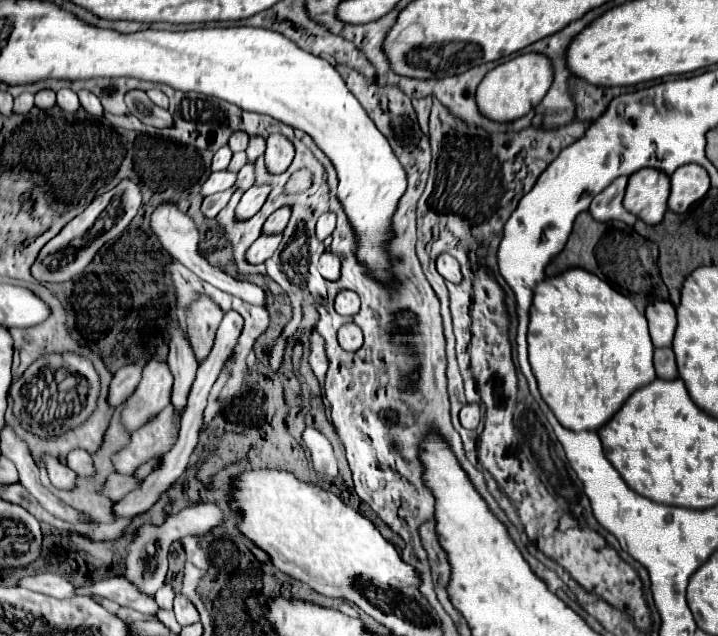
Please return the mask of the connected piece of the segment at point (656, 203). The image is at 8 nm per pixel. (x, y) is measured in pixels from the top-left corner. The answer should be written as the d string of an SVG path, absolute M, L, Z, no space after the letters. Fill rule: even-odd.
M639 169L629 177L623 205L647 225L657 225L667 211L669 177L659 169Z

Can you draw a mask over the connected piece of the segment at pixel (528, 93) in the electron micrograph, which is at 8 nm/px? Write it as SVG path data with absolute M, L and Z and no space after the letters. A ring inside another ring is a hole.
M525 53L491 69L479 83L475 101L483 117L497 123L509 123L527 115L533 107L537 107L537 103L545 97L551 83L553 83L551 61L545 55Z

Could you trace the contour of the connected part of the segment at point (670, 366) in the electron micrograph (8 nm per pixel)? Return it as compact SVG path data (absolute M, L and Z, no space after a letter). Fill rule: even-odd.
M669 347L655 349L653 363L655 363L655 371L657 371L657 377L659 379L675 379L677 377L675 355L673 355L673 351Z

